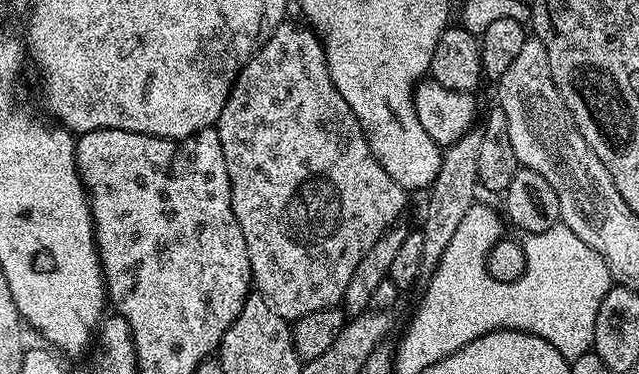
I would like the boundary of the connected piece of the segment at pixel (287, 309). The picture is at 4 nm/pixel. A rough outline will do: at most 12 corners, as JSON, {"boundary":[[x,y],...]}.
{"boundary":[[282,23],[215,128],[256,292],[344,302],[402,220],[327,71]]}

